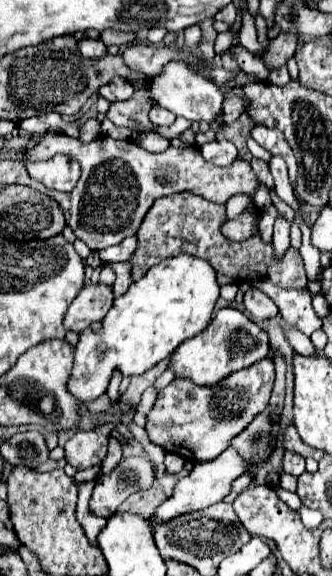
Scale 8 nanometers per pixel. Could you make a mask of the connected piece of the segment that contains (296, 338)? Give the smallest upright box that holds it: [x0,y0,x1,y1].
[285,330,315,356]

